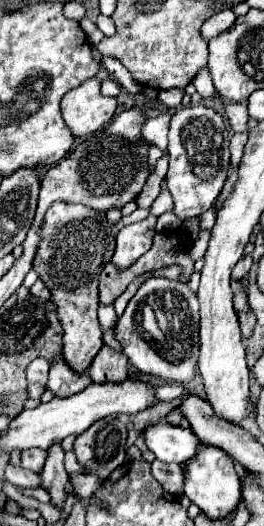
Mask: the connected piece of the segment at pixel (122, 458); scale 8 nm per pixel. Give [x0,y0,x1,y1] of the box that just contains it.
[74,416,126,480]

